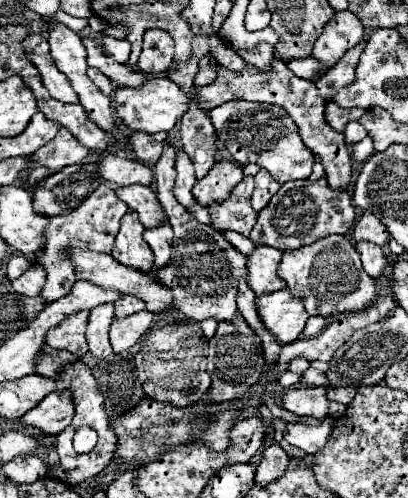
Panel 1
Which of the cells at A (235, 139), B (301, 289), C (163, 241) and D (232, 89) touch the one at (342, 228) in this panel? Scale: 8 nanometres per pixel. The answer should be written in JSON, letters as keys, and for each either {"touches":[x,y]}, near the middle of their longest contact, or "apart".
{"A":{"touches":[293,179]},"B":{"touches":[317,240]},"C":"apart","D":{"touches":[332,186]}}

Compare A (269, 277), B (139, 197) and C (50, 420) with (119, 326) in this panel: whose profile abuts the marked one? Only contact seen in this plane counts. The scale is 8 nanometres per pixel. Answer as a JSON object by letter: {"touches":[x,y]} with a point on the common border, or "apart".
{"A":"apart","B":"apart","C":"apart"}

